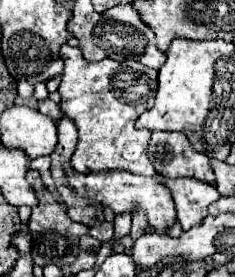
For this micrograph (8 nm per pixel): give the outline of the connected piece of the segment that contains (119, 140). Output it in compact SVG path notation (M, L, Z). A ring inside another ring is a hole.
M67 43L61 47L61 59L65 63L61 83L59 83L59 95L61 95L61 111L77 125L79 131L79 143L71 157L71 165L77 173L93 173L93 171L109 171L109 169L123 169L135 175L147 175L155 177L159 175L149 159L145 157L145 147L149 143L151 131L137 131L135 119L153 107L155 91L157 91L157 71L141 65L137 61L125 61L117 63L113 59L101 59L101 61L87 61L79 47L69 47Z

